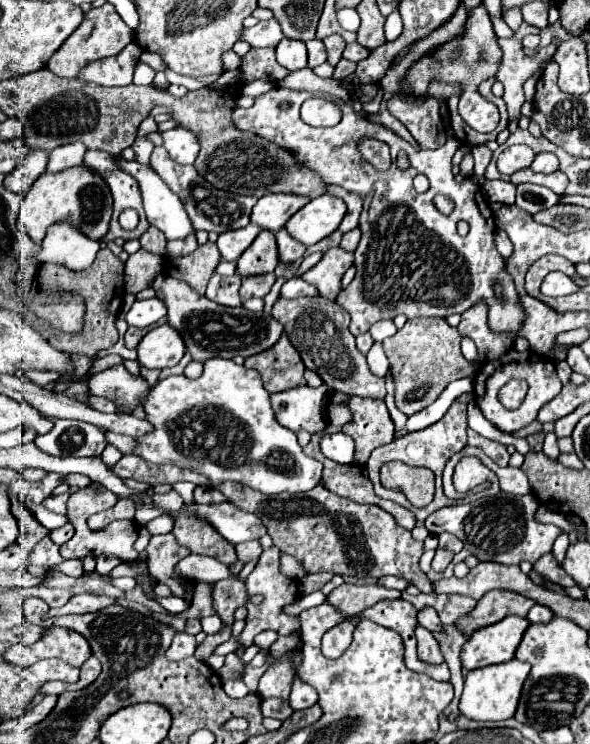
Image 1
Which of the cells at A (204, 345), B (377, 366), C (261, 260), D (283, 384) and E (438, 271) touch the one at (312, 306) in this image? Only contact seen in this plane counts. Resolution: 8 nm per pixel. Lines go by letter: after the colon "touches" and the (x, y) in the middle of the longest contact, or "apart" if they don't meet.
A: touches (278, 321)
B: touches (371, 371)
C: apart
D: touches (296, 349)
E: touches (349, 318)

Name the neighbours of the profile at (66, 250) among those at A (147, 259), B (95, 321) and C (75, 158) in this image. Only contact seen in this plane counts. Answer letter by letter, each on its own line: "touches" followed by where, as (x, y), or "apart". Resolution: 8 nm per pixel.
A: apart
B: touches (73, 269)
C: apart

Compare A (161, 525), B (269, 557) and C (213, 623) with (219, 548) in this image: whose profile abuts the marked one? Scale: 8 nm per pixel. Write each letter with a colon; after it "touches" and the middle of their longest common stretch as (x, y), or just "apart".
A: touches (173, 524)
B: apart
C: apart

